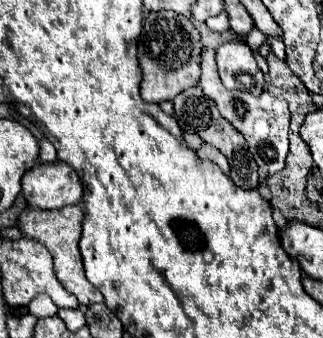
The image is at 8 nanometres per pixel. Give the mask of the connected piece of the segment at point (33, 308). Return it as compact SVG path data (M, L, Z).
M38 294L38 296L36 296L32 302L30 302L28 310L30 310L30 314L34 314L36 318L56 316L56 312L58 312L56 304L54 304L54 302L50 300L50 296L46 296L46 294Z

